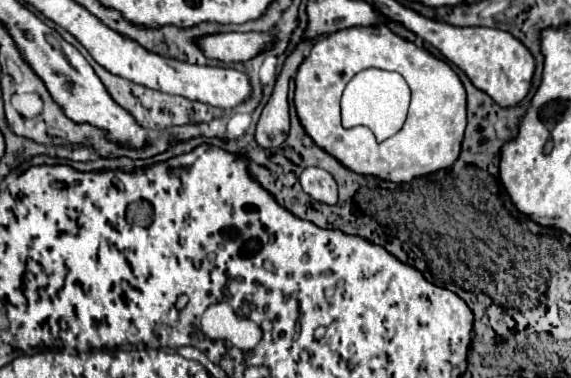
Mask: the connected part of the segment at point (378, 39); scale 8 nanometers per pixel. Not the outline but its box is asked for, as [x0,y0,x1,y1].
[295,25,465,183]

